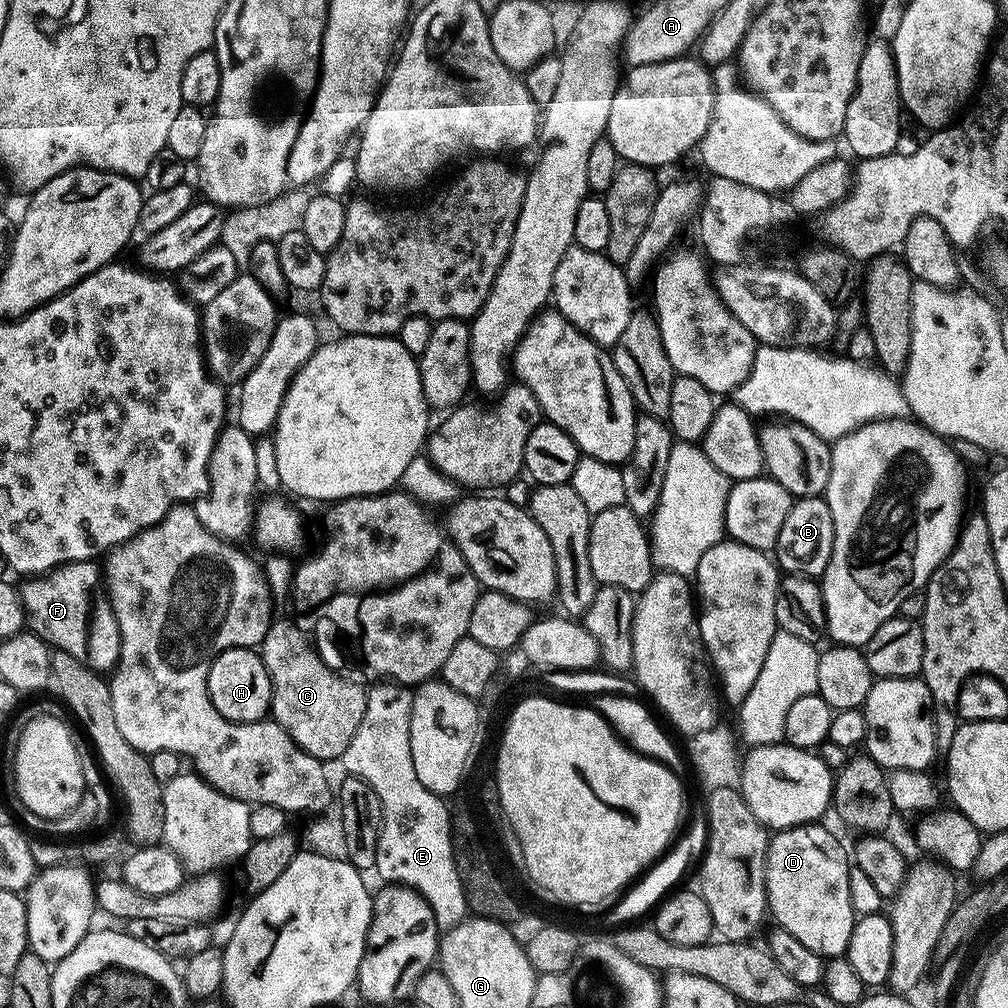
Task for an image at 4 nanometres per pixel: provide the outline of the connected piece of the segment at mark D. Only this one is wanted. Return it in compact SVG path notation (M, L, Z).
M813 822L810 824L798 824L794 828L786 828L777 831L775 835L768 841L768 857L766 858L766 890L768 891L768 912L776 919L775 923L779 927L785 928L790 934L794 934L794 938L798 938L798 942L802 942L802 946L806 946L806 950L814 950L814 954L818 954L821 958L840 958L847 953L850 942L850 934L852 927L856 925L858 919L856 912L852 908L850 902L850 882L848 881L848 869L850 867L850 856L844 853L844 848L840 845L840 840L828 828L823 828L823 823Z

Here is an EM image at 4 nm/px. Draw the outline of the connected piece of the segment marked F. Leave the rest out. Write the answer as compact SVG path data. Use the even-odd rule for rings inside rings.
M77 560L55 567L47 574L33 575L25 579L28 581L24 585L19 585L18 597L24 609L27 627L45 644L84 661L89 668L108 670L115 665L116 658L120 655L120 635L117 632L117 622L112 614L111 605L104 604L100 610L100 640L88 640L88 591L98 584L98 568L94 565L95 563L87 560Z

